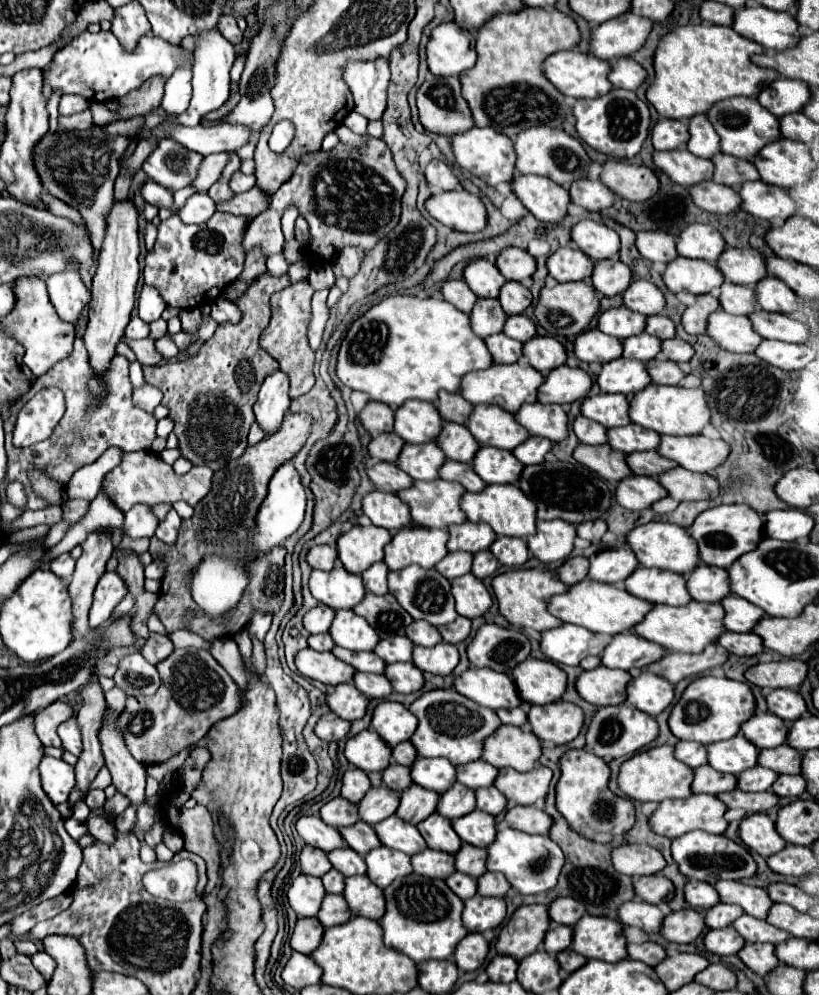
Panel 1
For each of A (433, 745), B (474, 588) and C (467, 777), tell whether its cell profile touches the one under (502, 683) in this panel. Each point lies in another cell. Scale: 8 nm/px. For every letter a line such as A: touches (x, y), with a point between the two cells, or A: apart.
A: touches (472, 700)
B: apart
C: apart

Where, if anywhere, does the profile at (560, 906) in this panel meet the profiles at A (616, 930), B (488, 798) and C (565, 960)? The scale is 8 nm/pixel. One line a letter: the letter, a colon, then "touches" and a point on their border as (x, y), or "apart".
A: touches (578, 920)
B: apart
C: apart

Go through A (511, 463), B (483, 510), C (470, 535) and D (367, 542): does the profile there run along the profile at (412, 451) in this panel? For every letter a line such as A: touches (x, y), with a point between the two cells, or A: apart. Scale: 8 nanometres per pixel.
A: apart
B: apart
C: apart
D: apart

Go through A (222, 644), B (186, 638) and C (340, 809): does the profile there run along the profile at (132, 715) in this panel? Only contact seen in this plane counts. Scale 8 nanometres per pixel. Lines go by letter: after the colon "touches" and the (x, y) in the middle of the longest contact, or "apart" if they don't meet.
A: touches (223, 668)
B: touches (191, 647)
C: apart

